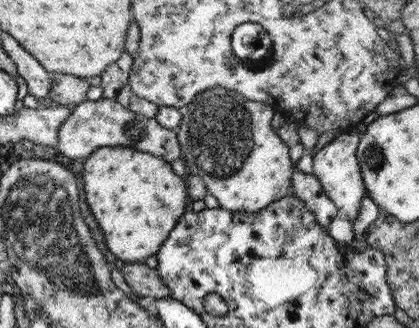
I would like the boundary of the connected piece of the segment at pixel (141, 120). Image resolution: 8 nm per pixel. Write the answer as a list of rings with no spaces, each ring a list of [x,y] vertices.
[[[113,99],[84,100],[74,105],[71,113],[57,127],[55,149],[67,158],[85,158],[96,148],[117,146],[131,147],[161,157],[165,162],[172,162],[181,154],[175,131],[159,126],[154,118],[145,118]]]

